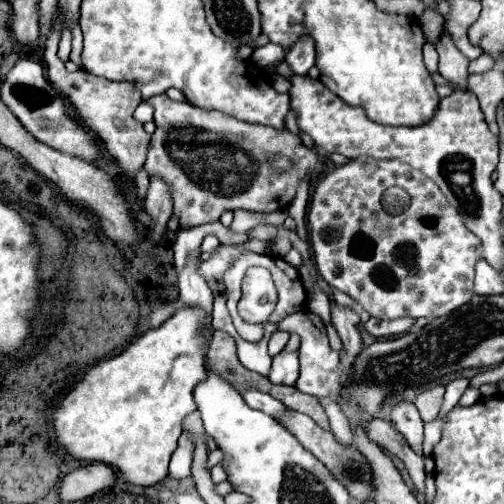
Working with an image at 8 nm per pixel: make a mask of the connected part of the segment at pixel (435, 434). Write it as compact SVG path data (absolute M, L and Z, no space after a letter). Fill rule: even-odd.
M436 418L435 420L425 423L424 425L424 441L422 441L422 451L424 455L432 455L434 443L440 441L443 426L443 418Z

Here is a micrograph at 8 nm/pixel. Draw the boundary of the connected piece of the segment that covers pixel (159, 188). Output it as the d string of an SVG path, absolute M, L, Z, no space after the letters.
M150 177L150 187L146 193L144 209L154 219L154 227L152 227L154 241L160 241L164 235L164 227L172 215L172 195L170 195L164 179Z

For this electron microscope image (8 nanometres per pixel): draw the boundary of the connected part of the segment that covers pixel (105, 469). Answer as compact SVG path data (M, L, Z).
M88 463L64 475L58 483L62 501L78 501L116 485L116 471L104 463Z

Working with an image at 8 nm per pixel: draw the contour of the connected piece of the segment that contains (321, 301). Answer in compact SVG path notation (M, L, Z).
M315 291L308 296L308 310L321 317L324 323L331 322L330 300L324 292Z

